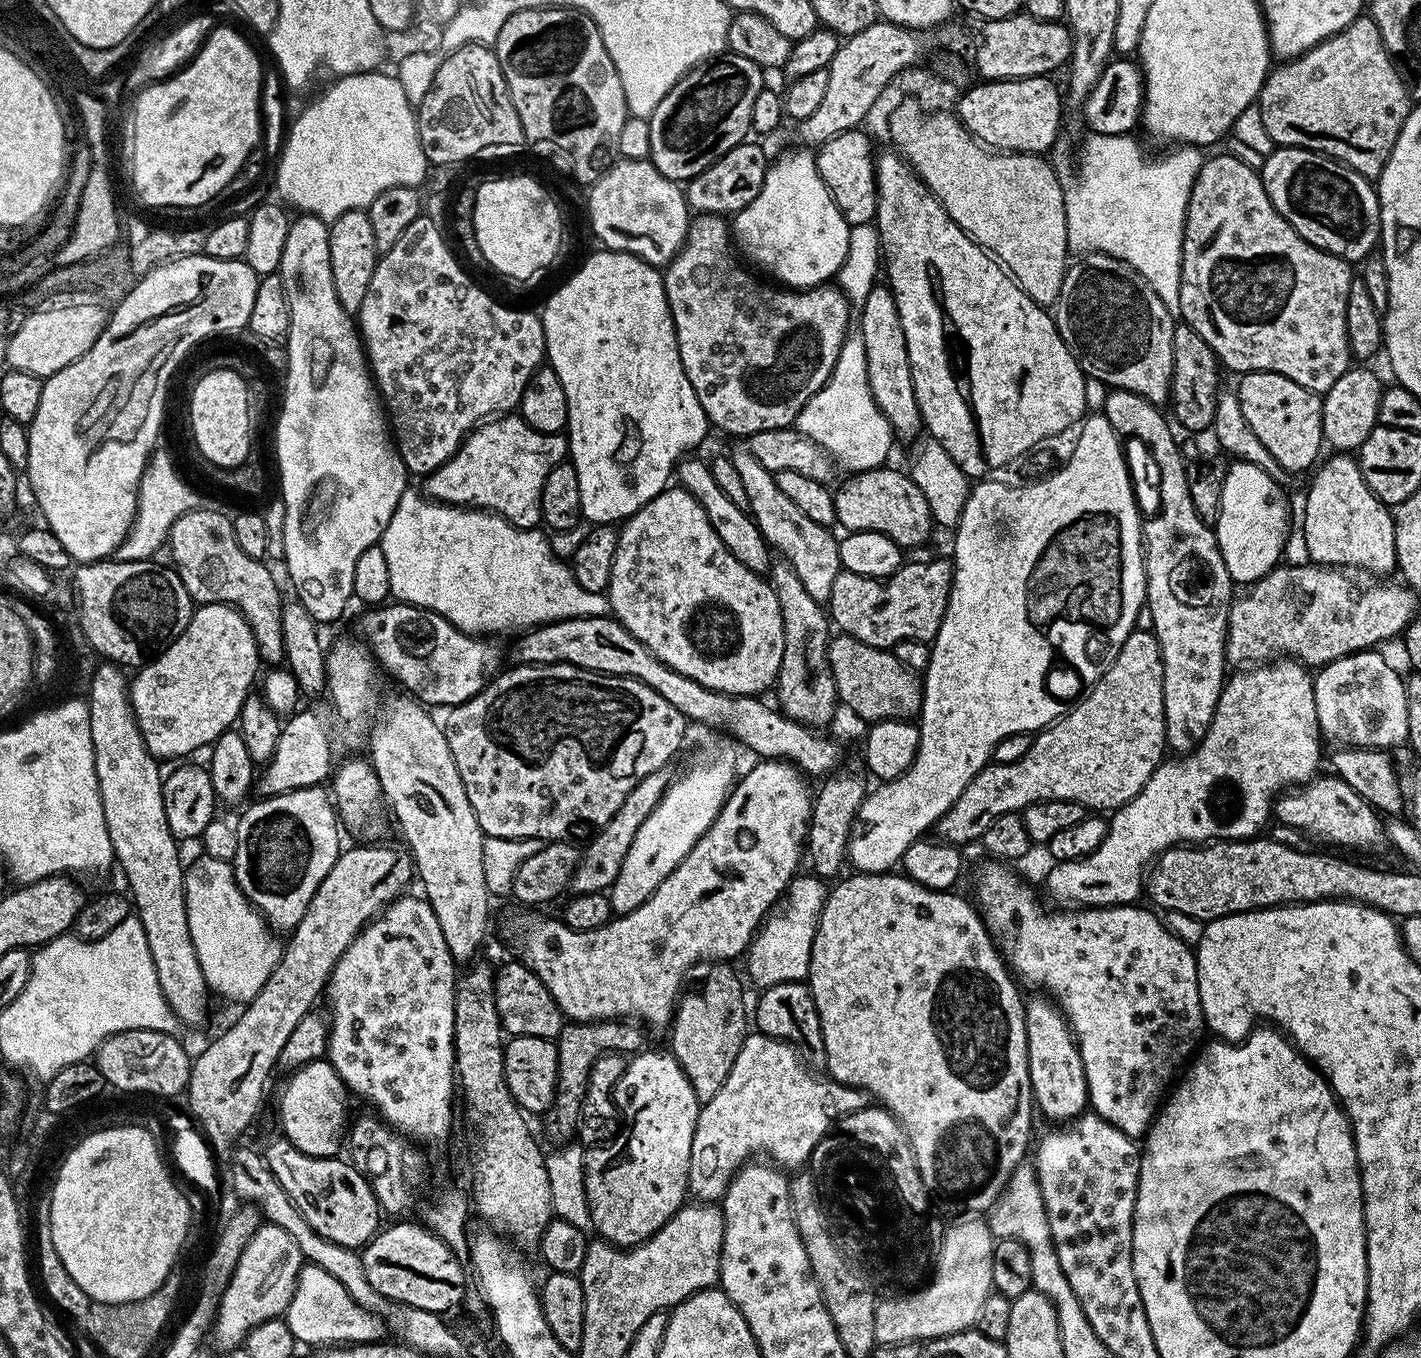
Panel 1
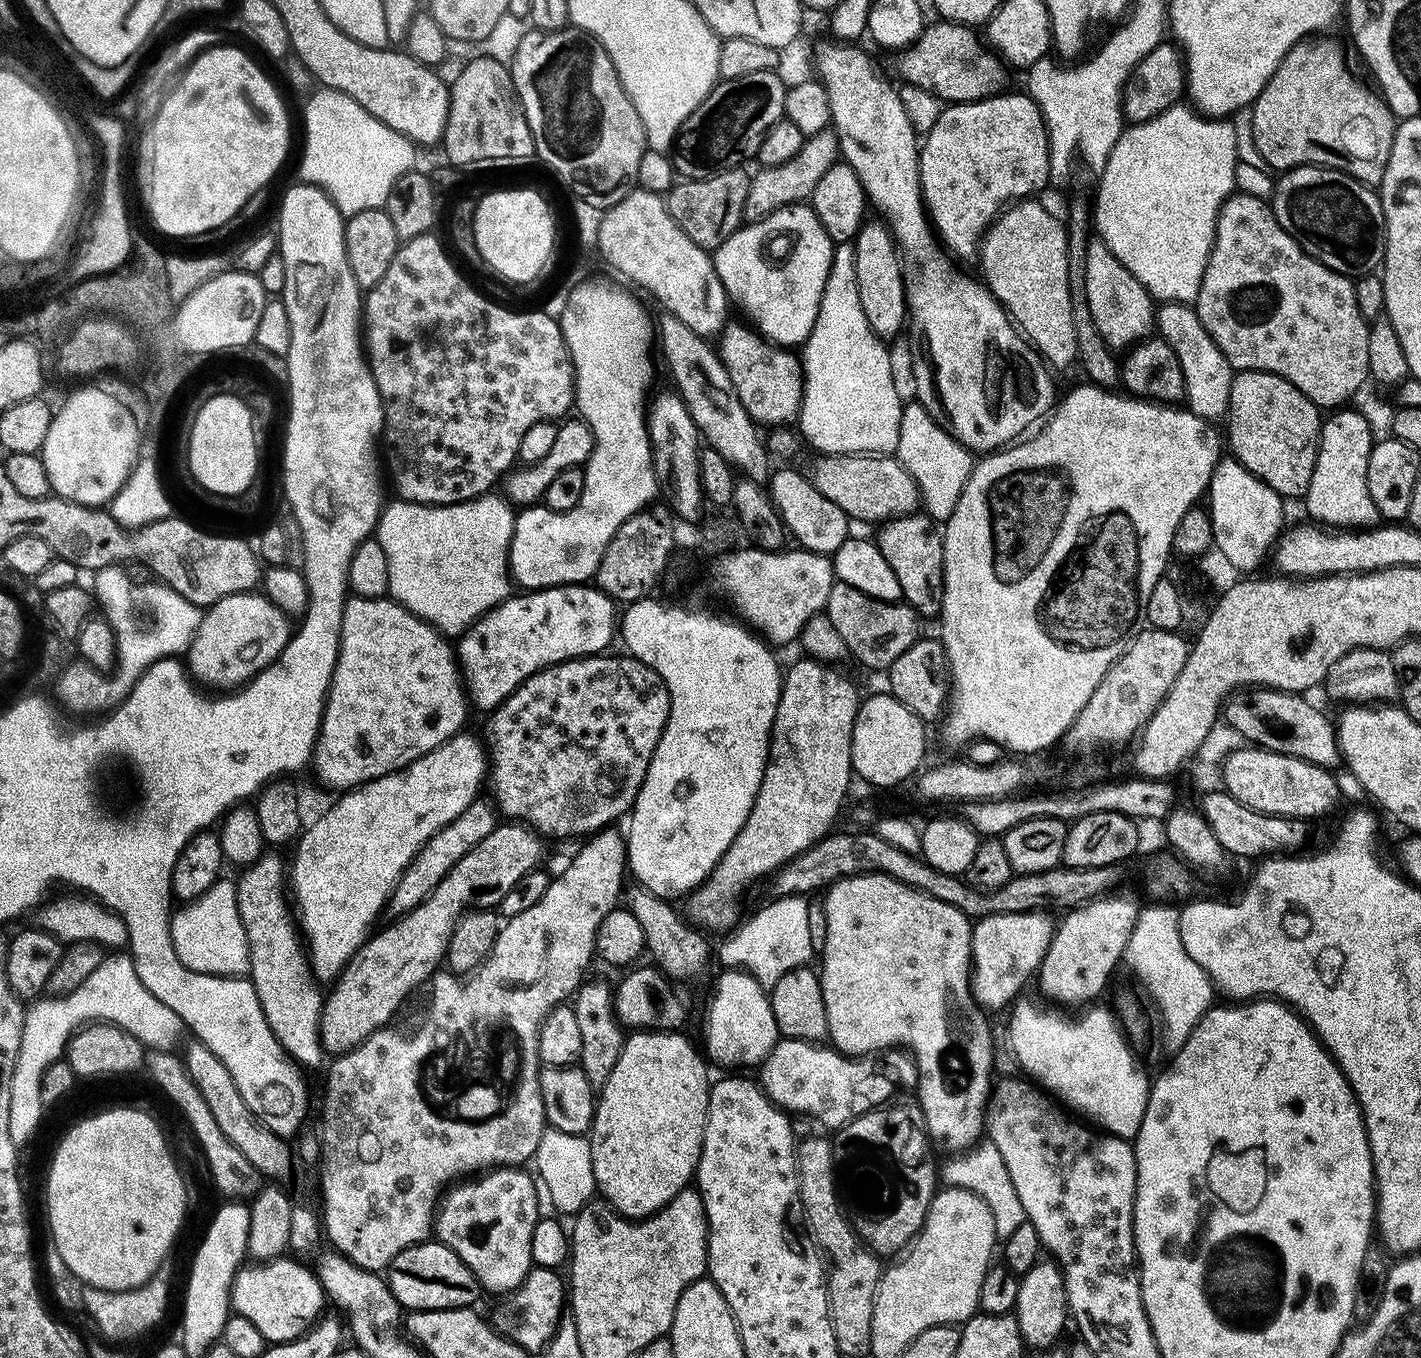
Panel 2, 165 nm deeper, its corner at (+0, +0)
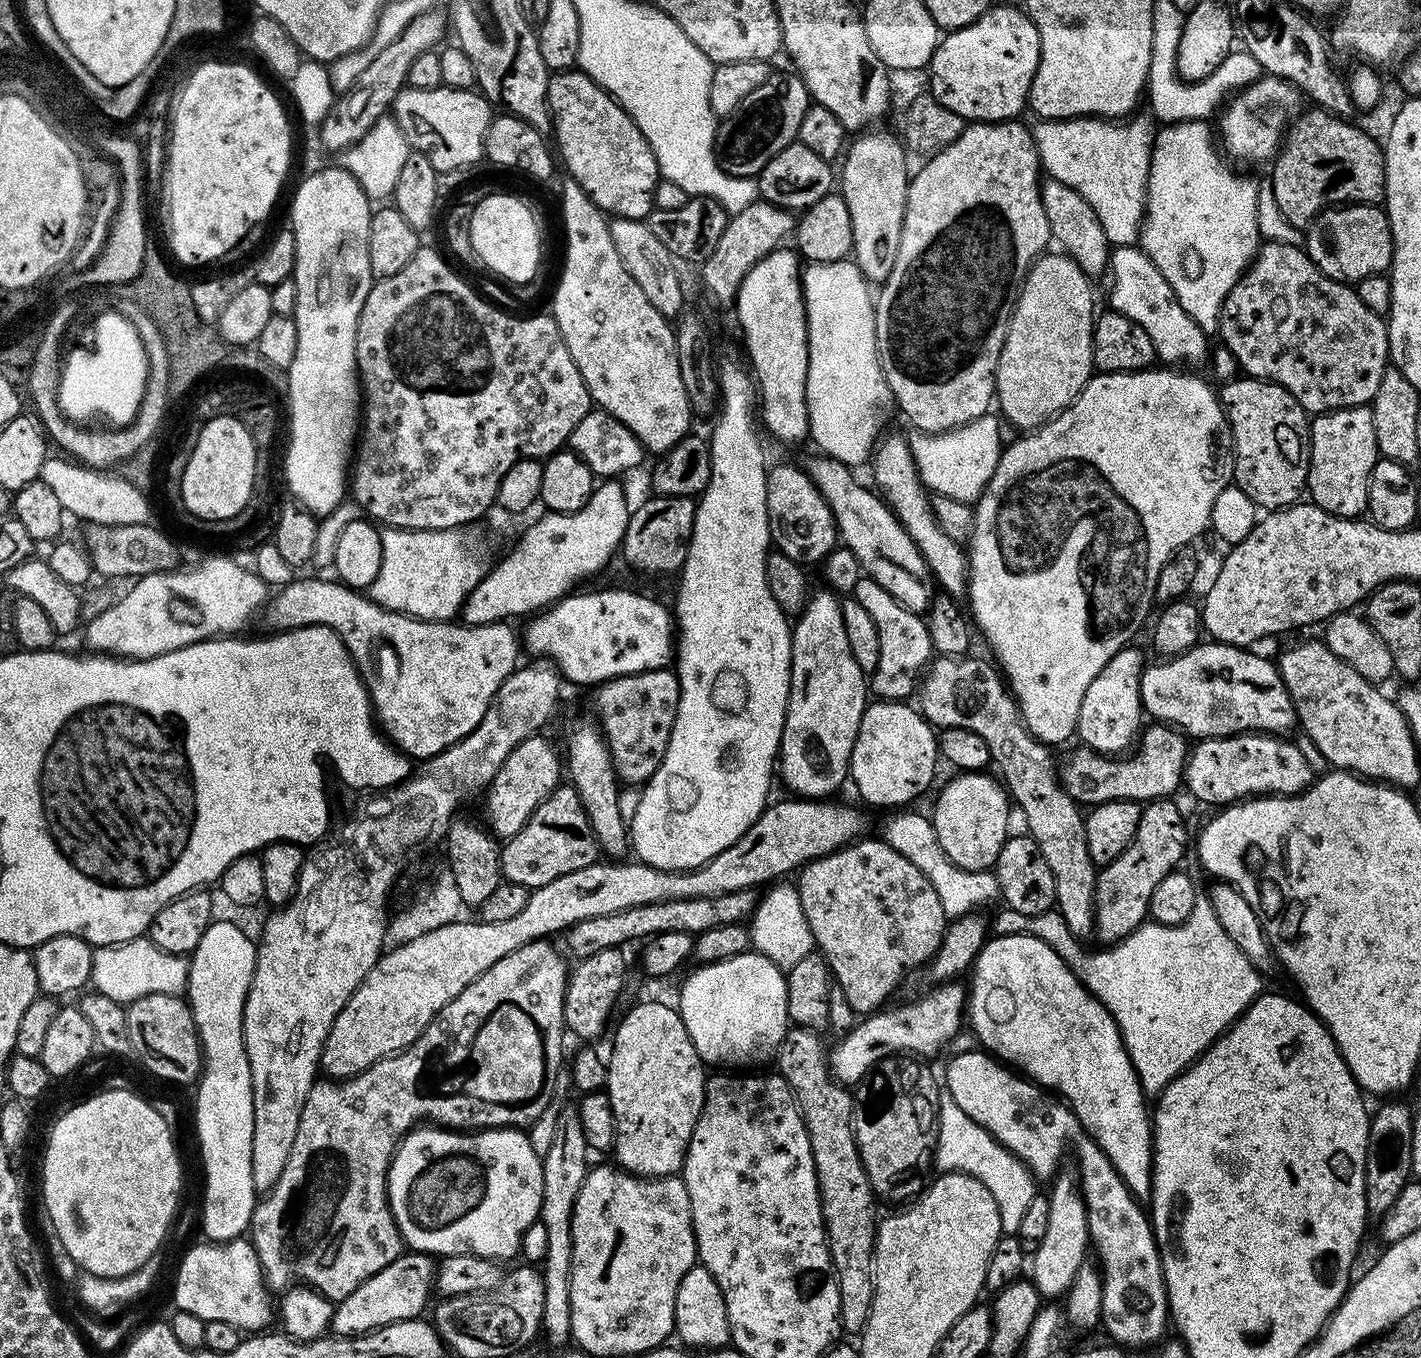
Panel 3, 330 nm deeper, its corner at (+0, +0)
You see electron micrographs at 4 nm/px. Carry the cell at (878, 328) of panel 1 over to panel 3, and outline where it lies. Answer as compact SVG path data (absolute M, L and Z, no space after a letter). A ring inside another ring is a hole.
M868 132L847 145L842 156L844 165L838 168L838 194L846 202L846 210L850 210L850 226L854 230L850 256L869 282L890 278L890 270L894 270L894 262L898 258L910 179L907 159L909 157L899 135Z

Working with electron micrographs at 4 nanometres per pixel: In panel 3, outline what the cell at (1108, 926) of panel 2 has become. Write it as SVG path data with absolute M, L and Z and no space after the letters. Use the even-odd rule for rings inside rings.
M1172 798L1147 801L1141 807L1138 830L1130 846L1126 846L1114 862L1097 871L1092 904L1095 908L1094 936L1101 940L1101 945L1111 946L1117 940L1125 940L1139 924L1149 919L1151 895L1162 878L1170 875L1183 858L1184 847L1188 844L1188 828L1174 801Z

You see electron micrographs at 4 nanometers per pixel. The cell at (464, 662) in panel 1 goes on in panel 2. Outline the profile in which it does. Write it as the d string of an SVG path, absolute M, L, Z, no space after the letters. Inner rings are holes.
M587 583L563 584L557 588L524 590L519 594L521 596L509 595L507 600L494 606L485 616L478 617L468 631L459 637L460 645L457 643L454 648L466 695L484 714L491 713L492 709L510 698L510 694L514 694L514 690L518 690L518 686L522 686L522 682L526 682L526 678L530 678L535 672L567 660L599 656L607 649L604 647L618 636L617 601L595 586Z

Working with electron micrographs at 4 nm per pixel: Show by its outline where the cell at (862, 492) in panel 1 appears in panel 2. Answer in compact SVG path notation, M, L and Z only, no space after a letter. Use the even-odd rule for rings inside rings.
M917 510L910 516L895 516L892 520L883 521L879 528L880 533L875 533L874 539L880 545L886 562L890 562L890 570L894 570L898 586L902 586L903 599L921 618L939 617L944 601L944 537L938 531L932 517Z

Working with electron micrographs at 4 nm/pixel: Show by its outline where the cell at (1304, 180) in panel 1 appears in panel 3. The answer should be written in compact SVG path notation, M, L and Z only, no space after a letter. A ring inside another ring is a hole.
M1341 204L1329 206L1311 220L1302 236L1302 247L1316 263L1318 270L1332 280L1349 286L1362 278L1379 276L1392 267L1392 228L1388 225L1388 213L1376 204Z

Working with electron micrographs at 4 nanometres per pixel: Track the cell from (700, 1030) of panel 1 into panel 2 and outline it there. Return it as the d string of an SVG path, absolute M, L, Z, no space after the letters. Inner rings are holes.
M636 886L626 896L626 907L638 918L644 935L647 955L652 955L651 963L665 976L676 982L696 980L708 968L708 959L713 959L714 952L708 949L708 940L703 931L697 930L683 915L679 916L663 896L656 896L650 890ZM629 895L629 896L628 896ZM628 900L628 901L627 901ZM684 920L685 921L684 921ZM696 931L696 932L695 932ZM704 935L704 936L703 936Z

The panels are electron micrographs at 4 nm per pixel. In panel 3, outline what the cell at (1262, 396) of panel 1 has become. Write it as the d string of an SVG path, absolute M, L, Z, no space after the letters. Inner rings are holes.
M1240 379L1244 380L1232 380L1218 388L1218 399L1224 409L1226 424L1230 429L1230 444L1234 449L1234 484L1249 496L1257 509L1289 507L1301 499L1308 482L1309 413L1282 386L1271 384L1268 380Z

